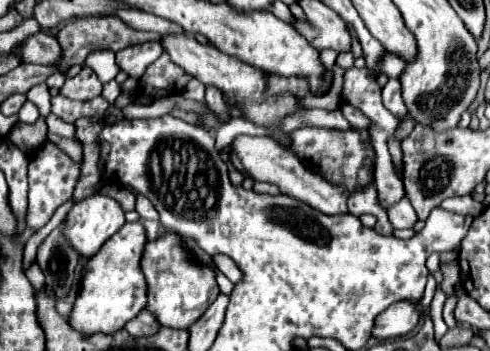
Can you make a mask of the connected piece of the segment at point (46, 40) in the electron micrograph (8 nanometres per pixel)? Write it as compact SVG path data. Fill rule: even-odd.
M39 31L35 35L29 35L21 45L21 63L39 63L39 65L51 65L55 57L59 57L59 43L55 35L47 31Z

